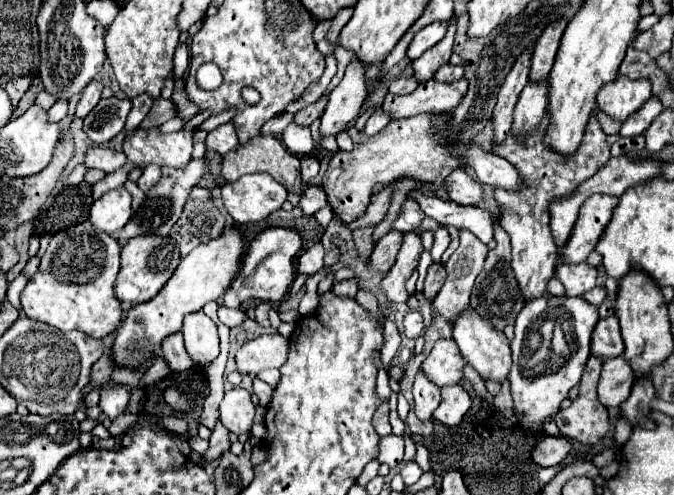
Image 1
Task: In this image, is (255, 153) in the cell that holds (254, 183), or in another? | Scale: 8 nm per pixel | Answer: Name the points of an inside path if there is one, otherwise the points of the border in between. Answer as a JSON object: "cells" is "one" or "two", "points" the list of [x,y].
{"cells":"two","points":[[223,183],[236,182],[239,178],[249,174],[267,173],[281,186],[284,186],[288,193]]}

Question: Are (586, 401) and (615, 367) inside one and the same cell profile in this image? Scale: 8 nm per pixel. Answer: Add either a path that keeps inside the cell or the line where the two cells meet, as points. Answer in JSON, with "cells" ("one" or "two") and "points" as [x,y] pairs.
{"cells":"two","points":[[604,361],[598,383],[598,399],[599,402],[601,402],[601,404],[603,406],[606,406],[608,409]]}

